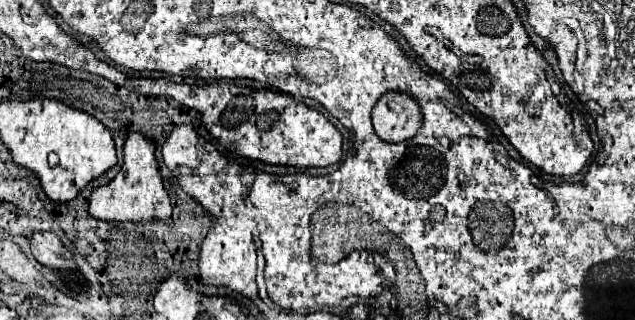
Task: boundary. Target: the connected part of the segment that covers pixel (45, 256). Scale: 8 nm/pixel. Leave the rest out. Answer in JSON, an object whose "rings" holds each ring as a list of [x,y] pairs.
{"rings":[[[34,233],[30,237],[30,251],[38,263],[56,271],[74,271],[74,255],[54,233]]]}

